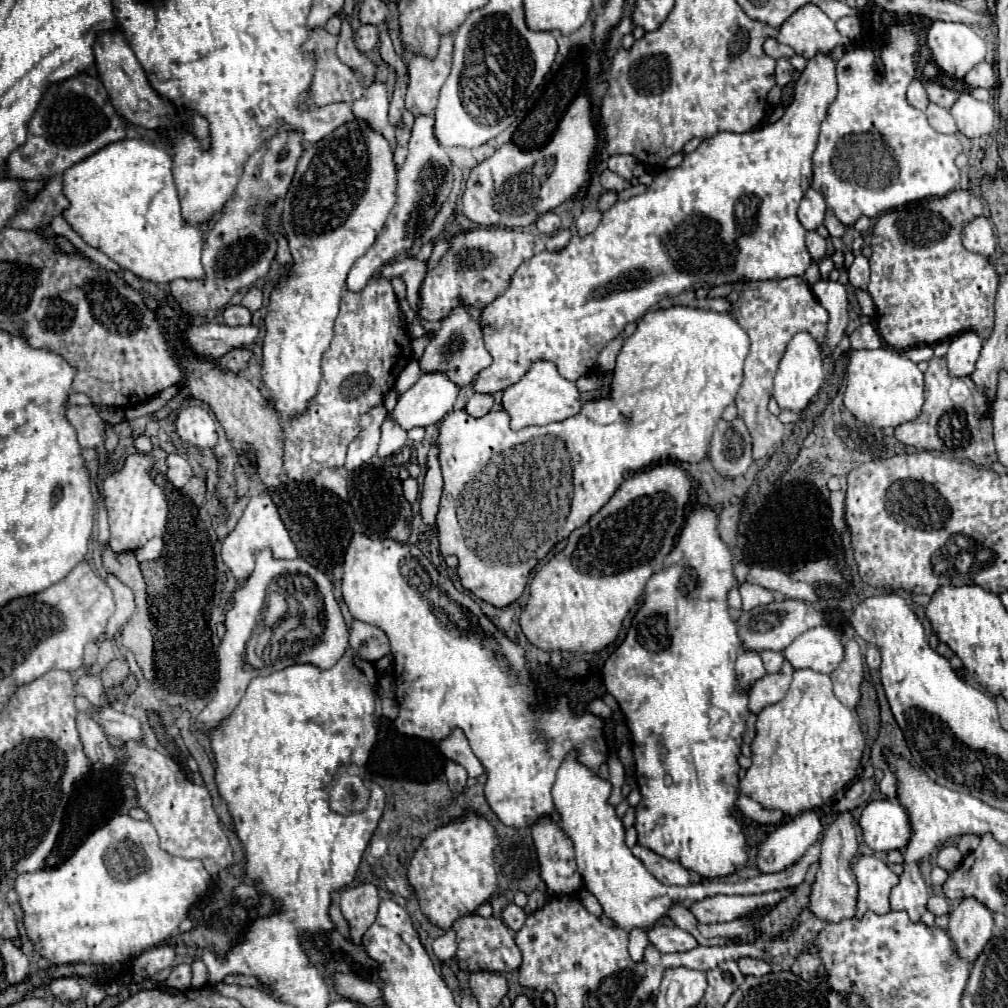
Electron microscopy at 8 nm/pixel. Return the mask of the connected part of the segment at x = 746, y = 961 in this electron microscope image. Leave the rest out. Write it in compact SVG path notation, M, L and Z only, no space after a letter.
M740 958L738 968L744 976L764 976L774 970L774 960L758 960L758 958Z

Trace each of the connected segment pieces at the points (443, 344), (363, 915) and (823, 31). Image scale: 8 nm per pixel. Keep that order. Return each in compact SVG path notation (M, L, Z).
M462 302L442 320L440 328L434 332L432 340L428 342L424 354L418 358L418 366L424 374L426 372L450 372L450 380L454 380L458 388L470 386L474 378L478 376L478 372L490 366L490 362L492 362L492 356L484 346L480 322L476 322L470 316L468 306Z
M360 884L356 888L346 888L340 894L340 910L350 924L350 936L358 944L370 924L376 920L378 912L378 890L374 884Z
M812 2L798 8L780 26L776 40L788 44L806 60L810 60L818 50L832 52L838 44L842 44L842 36L838 34L836 24Z

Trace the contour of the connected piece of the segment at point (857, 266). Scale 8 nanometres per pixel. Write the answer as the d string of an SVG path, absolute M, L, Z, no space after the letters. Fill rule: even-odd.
M862 254L854 258L854 262L848 268L848 278L850 284L856 288L866 288L868 278L870 278L870 268L868 268L868 258L864 258Z

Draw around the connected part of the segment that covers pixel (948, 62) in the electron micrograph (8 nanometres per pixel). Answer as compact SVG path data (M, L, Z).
M934 22L928 30L928 48L934 62L954 78L964 78L986 56L984 40L960 22Z

